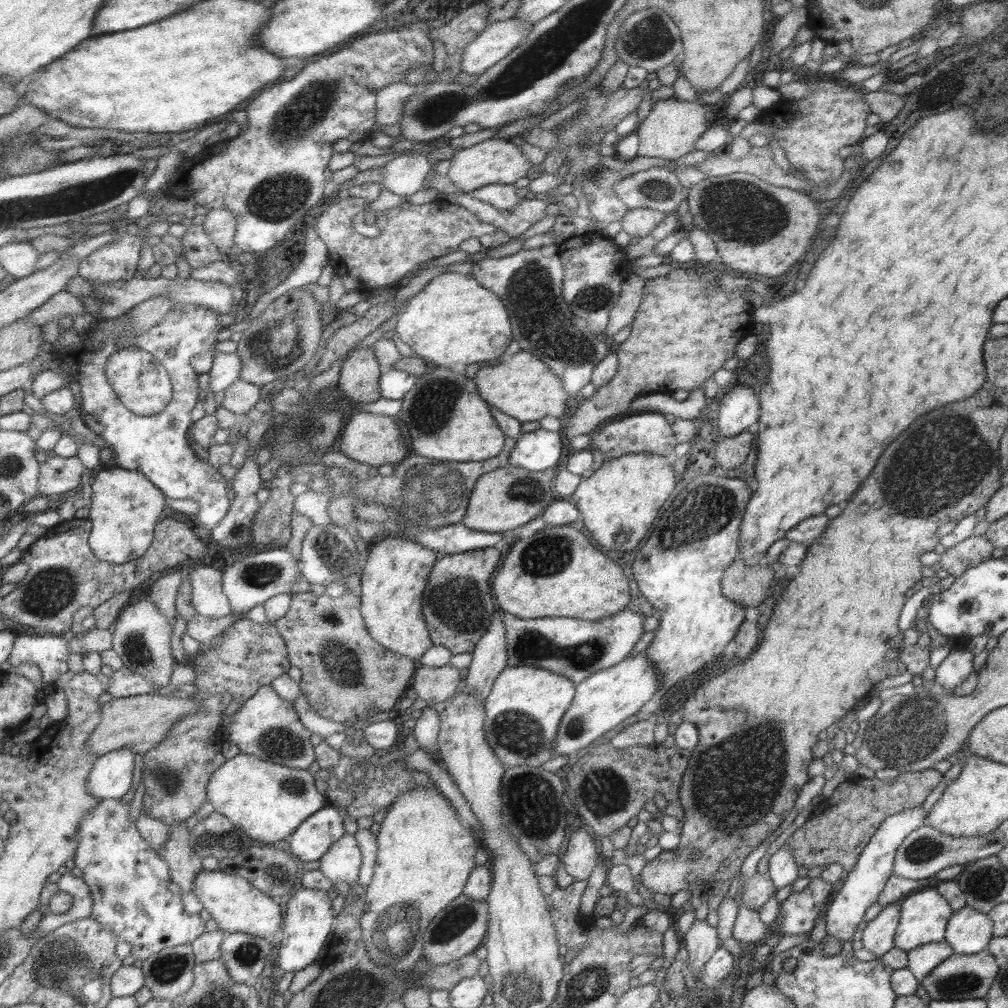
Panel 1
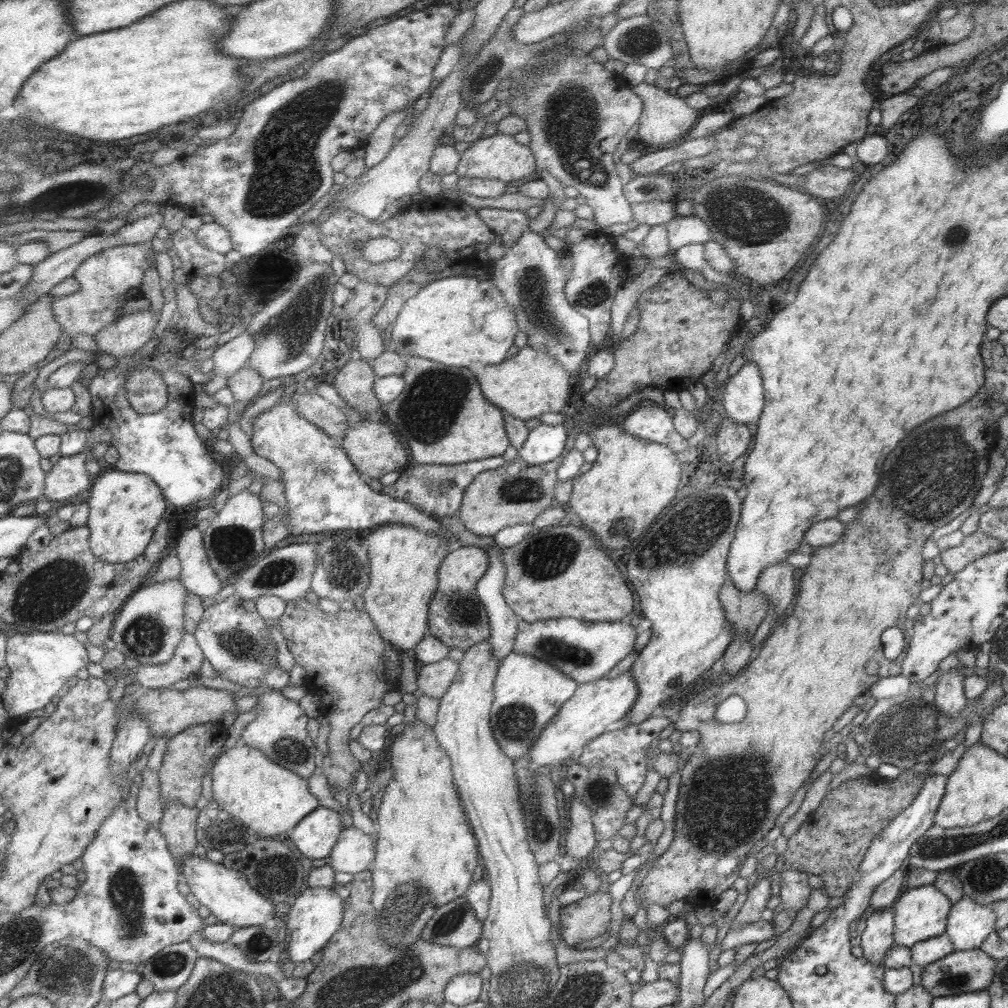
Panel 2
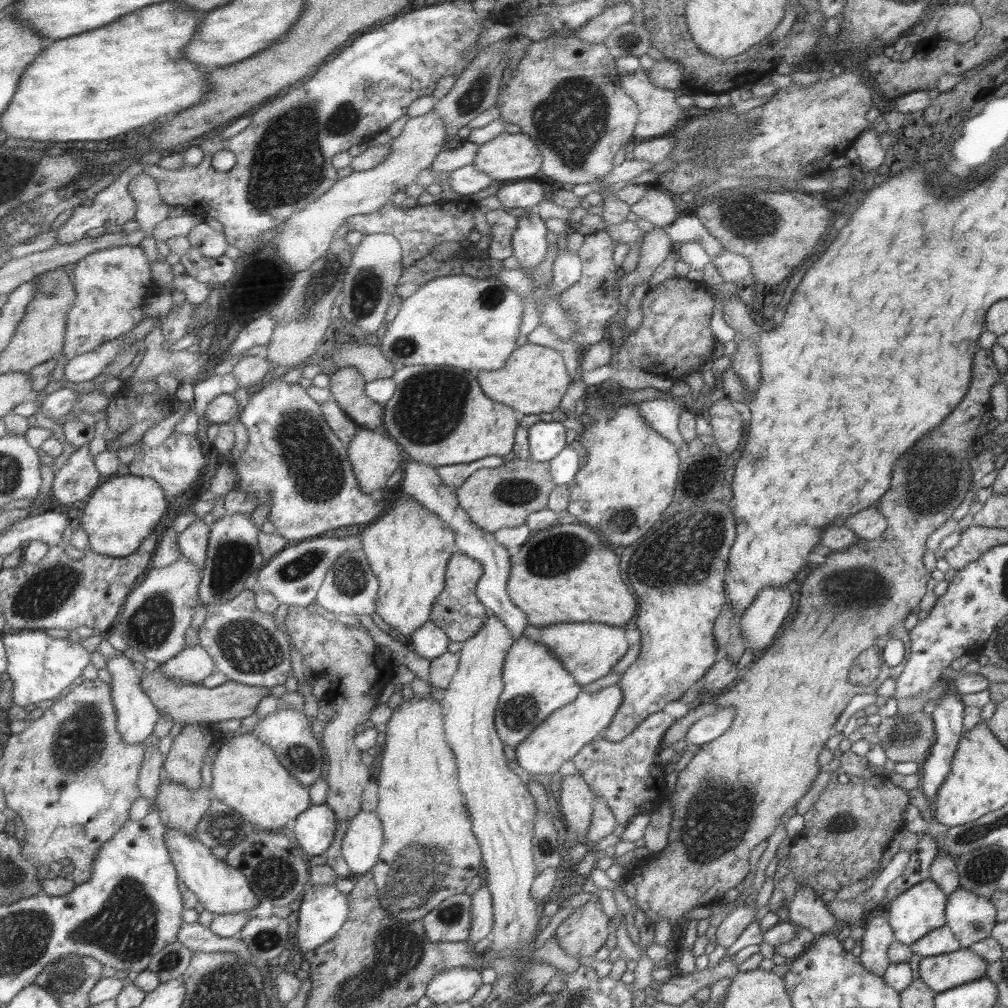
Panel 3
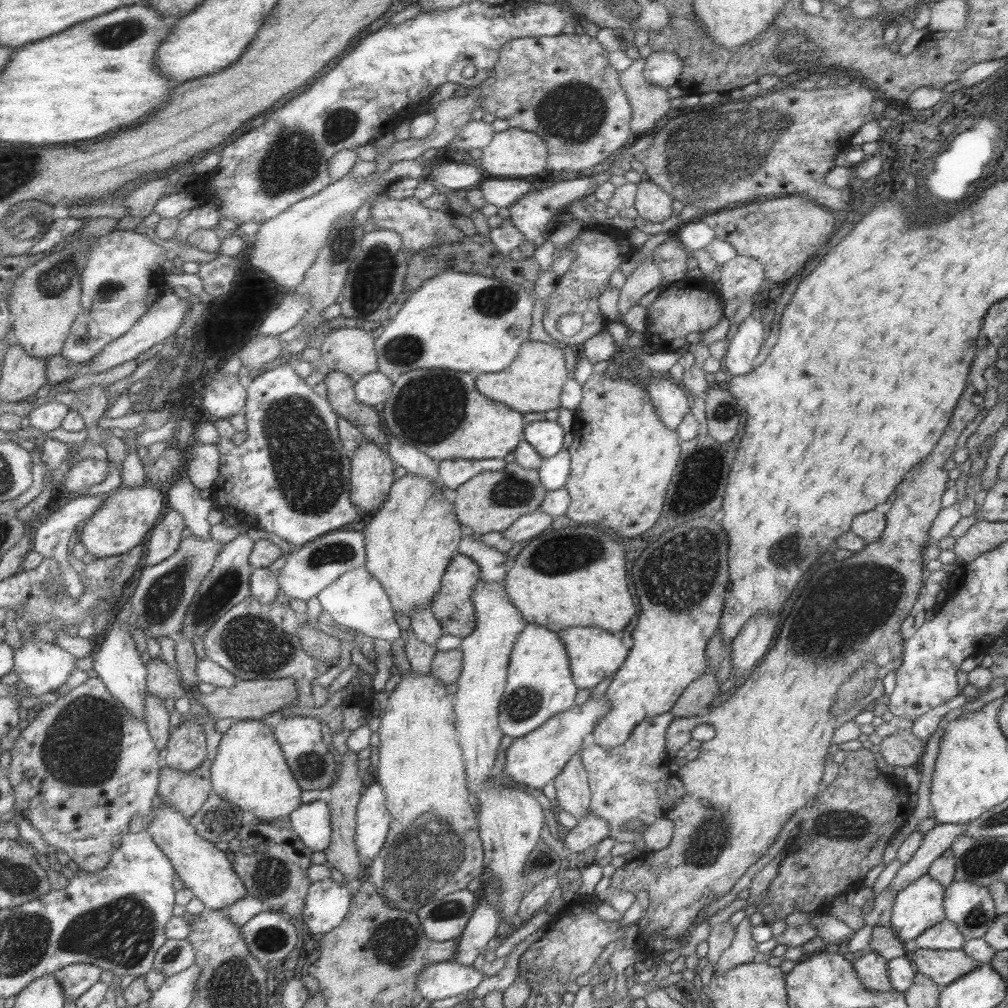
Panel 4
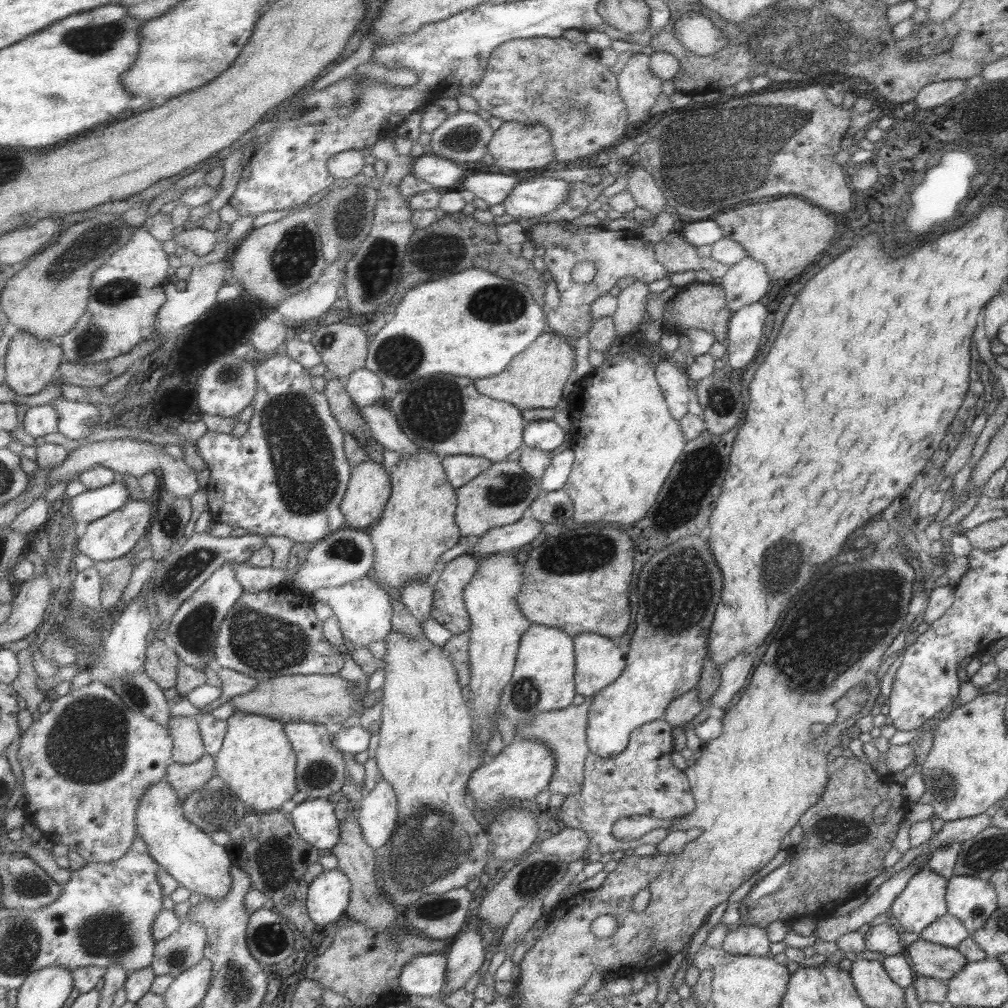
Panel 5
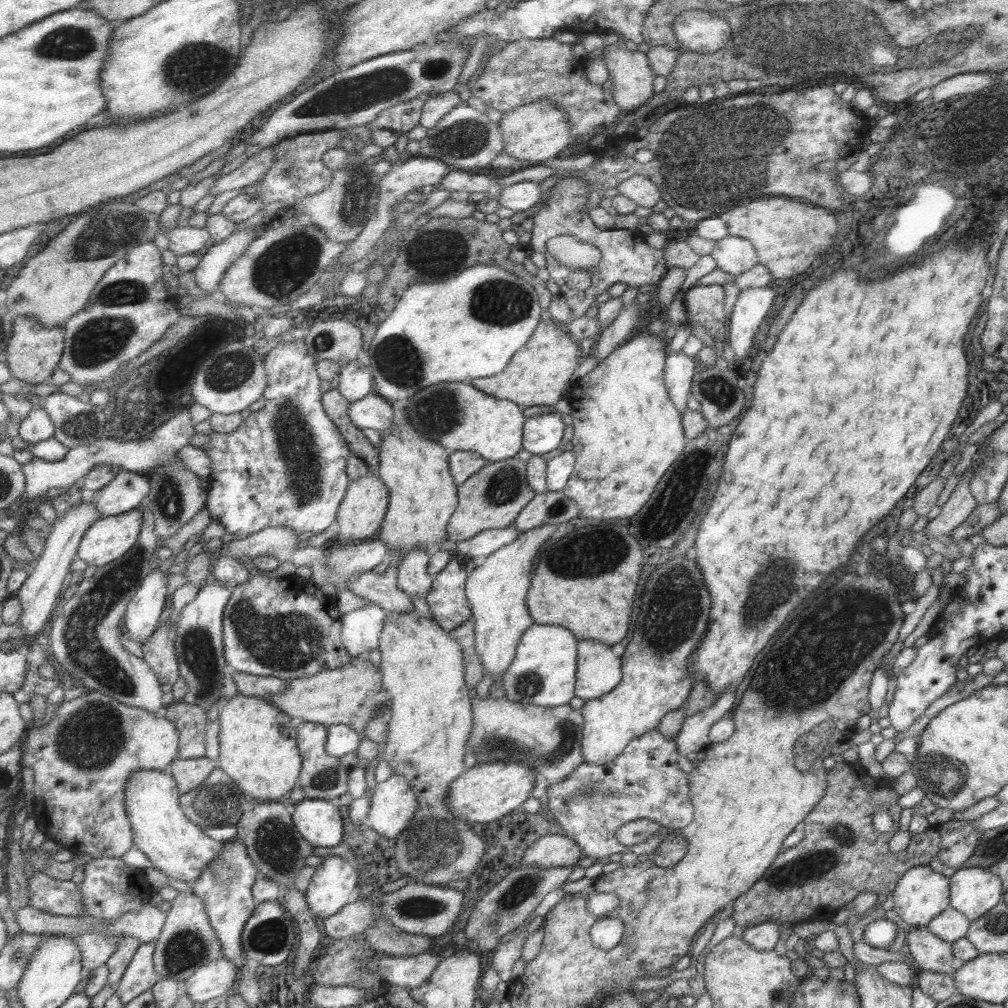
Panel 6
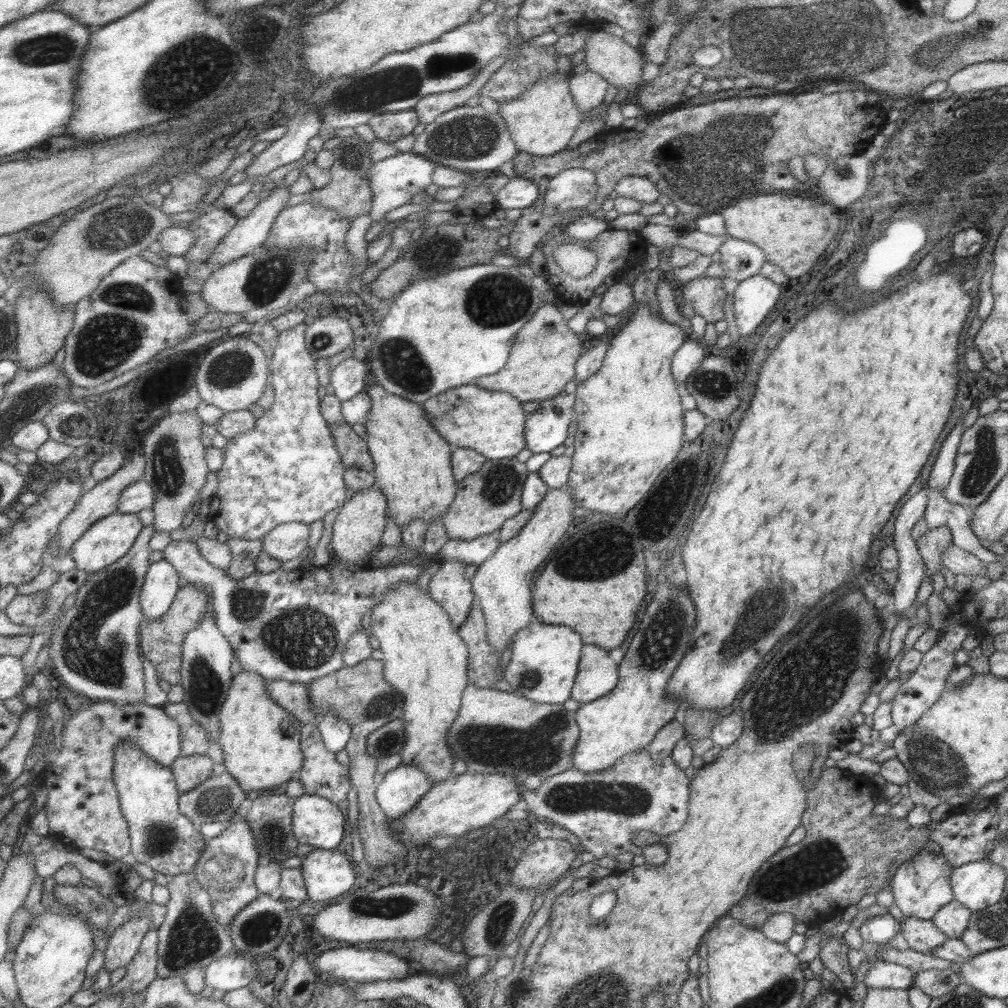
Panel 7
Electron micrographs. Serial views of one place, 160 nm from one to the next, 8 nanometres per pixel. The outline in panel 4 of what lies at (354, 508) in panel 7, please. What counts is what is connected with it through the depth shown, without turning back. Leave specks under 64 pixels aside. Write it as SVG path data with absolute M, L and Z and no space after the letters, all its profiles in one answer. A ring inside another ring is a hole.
M366 441L350 457L349 504L368 518L387 498L396 465L385 449Z

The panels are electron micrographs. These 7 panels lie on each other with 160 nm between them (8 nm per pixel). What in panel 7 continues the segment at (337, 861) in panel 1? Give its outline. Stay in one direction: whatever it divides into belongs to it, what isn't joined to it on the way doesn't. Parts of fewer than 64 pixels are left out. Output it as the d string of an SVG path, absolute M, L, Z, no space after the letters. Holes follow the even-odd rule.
M400 763L383 775L376 786L376 802L392 827L392 822L415 808L421 796L429 791L432 780L413 766Z

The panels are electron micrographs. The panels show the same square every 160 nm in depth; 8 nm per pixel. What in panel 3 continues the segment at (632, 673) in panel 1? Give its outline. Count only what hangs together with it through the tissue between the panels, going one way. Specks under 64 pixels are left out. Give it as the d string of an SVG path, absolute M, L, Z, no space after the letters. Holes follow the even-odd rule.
M616 684L600 688L595 692L580 692L573 702L558 708L515 748L515 761L529 775L545 779L557 778L562 764L572 759L585 747L586 743L598 738L603 728L608 728L621 704L622 692Z

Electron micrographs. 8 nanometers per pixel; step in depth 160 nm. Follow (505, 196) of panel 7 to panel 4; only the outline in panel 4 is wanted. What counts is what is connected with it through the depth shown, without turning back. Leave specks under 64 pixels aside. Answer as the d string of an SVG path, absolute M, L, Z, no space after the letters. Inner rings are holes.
M580 176L572 180L559 180L547 183L540 188L533 188L520 197L517 197L507 208L509 220L519 230L524 240L532 242L536 247L548 240L551 235L551 220L564 214L562 208L570 204L573 200L580 198L585 191L591 187L590 177Z

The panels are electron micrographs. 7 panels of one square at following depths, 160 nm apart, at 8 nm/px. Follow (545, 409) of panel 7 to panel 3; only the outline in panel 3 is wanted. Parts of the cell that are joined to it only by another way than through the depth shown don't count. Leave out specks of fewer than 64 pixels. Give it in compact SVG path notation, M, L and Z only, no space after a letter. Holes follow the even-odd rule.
M538 421L527 429L529 456L535 462L548 462L565 448L567 429L559 422Z

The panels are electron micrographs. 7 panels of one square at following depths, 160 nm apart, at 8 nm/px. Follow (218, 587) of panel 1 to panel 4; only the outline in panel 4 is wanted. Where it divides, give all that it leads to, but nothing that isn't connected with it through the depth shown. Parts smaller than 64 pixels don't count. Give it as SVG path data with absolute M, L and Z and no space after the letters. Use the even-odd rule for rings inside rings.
M177 476L166 492L165 504L168 508L182 514L184 525L191 535L199 540L209 540L209 523L207 512L212 509L208 498L201 498L199 489L195 488L188 477Z

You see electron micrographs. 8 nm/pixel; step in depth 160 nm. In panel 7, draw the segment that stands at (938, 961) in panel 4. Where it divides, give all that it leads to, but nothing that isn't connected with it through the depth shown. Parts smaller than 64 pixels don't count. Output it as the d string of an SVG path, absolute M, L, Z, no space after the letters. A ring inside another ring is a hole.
M904 916L900 921L900 932L909 949L932 955L932 948L939 946L946 936L930 920Z

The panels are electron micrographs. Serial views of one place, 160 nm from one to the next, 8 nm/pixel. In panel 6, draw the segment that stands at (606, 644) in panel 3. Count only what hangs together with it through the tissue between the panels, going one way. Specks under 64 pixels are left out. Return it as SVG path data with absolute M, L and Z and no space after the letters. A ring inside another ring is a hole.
M580 640L576 648L574 696L585 701L613 690L621 680L623 642L607 646L595 640Z

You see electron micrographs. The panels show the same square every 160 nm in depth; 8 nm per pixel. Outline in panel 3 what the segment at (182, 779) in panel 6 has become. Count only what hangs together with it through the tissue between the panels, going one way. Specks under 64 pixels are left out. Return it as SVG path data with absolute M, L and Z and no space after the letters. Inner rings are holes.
M163 772L155 797L156 809L167 830L177 829L193 836L194 828L210 806L211 789L201 786L197 790L175 784Z

